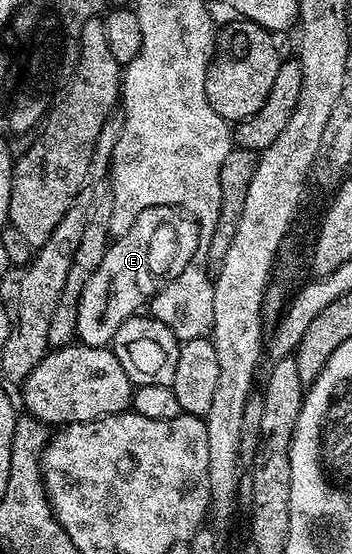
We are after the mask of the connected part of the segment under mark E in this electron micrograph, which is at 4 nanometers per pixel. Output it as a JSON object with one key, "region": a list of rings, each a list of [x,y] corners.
{"region":[[[173,206],[145,208],[133,220],[133,228],[108,245],[97,272],[84,284],[77,308],[78,341],[84,346],[110,347],[117,328],[132,314],[140,313],[167,283],[196,261],[195,253],[201,250],[199,241],[199,224],[190,214]]]}

